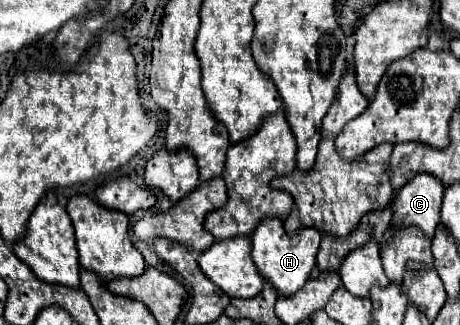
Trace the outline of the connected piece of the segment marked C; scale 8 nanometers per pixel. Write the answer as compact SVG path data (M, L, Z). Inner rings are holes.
M416 175L402 187L394 197L394 227L416 225L424 231L426 237L434 235L436 225L440 223L440 207L444 197L442 183L434 175Z

